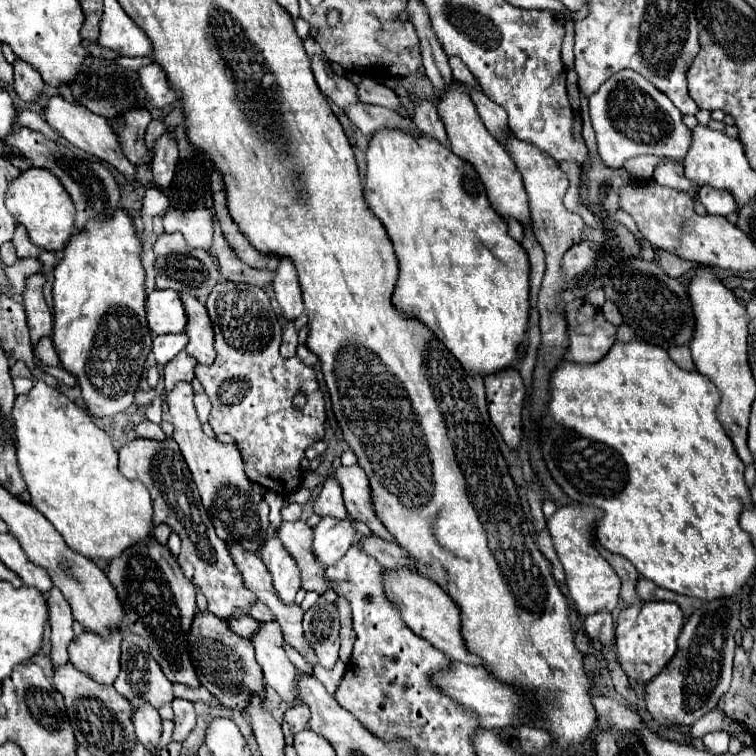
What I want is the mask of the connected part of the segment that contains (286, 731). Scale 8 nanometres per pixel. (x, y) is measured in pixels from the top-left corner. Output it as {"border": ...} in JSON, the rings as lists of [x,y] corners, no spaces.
{"border":[[[301,703],[289,707],[283,715],[283,734],[287,745],[292,745],[293,736],[307,727],[309,719],[309,709]]]}

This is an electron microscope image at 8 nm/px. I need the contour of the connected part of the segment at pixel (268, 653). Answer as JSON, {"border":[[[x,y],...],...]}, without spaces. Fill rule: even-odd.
{"border":[[[277,621],[259,623],[259,629],[251,635],[251,643],[255,647],[255,657],[261,665],[265,685],[273,687],[283,701],[297,699],[295,667],[283,651],[283,635]]]}

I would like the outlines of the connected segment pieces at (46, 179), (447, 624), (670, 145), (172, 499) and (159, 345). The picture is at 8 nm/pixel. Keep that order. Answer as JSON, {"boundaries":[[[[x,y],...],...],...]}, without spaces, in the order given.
{"boundaries":[[[[27,169],[17,179],[11,181],[5,203],[9,213],[15,217],[19,225],[23,225],[31,237],[31,241],[47,251],[63,251],[69,239],[73,237],[73,219],[75,207],[69,199],[67,191],[61,187],[59,179],[49,169]]],[[[395,567],[395,569],[383,569],[383,591],[385,591],[385,597],[399,609],[401,619],[413,633],[427,639],[433,647],[443,651],[449,659],[457,659],[469,665],[481,665],[481,659],[465,651],[465,645],[461,639],[457,605],[449,599],[449,595],[437,583],[423,579],[411,569],[405,571],[405,567]]],[[[633,69],[617,71],[611,75],[591,97],[591,123],[597,133],[599,157],[611,169],[619,169],[627,159],[637,155],[657,155],[683,159],[689,149],[689,129],[681,121],[681,113],[651,81]]],[[[133,439],[119,451],[119,471],[131,479],[141,481],[153,501],[153,525],[167,523],[181,537],[181,553],[177,557],[185,577],[201,587],[207,597],[209,611],[221,619],[229,619],[239,609],[241,613],[249,613],[249,605],[257,601],[257,597],[245,589],[241,583],[241,573],[237,571],[225,543],[217,537],[207,511],[201,505],[197,489],[193,487],[193,479],[189,469],[185,467],[179,445],[173,439],[151,441],[151,439]]],[[[177,333],[177,335],[157,335],[153,337],[153,355],[157,365],[165,367],[187,343],[187,335],[185,333]]]]}

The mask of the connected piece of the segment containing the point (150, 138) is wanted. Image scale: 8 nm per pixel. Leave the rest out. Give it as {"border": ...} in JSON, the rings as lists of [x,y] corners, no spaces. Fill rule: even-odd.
{"border":[[[163,119],[151,121],[149,127],[147,127],[147,131],[145,131],[145,147],[147,147],[149,151],[153,151],[155,141],[157,141],[163,133],[165,133],[165,123],[163,123]]]}

